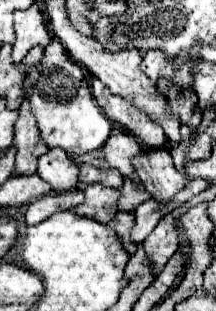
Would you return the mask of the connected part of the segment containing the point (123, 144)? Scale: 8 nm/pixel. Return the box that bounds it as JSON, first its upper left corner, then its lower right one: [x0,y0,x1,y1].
[82,128,142,184]

